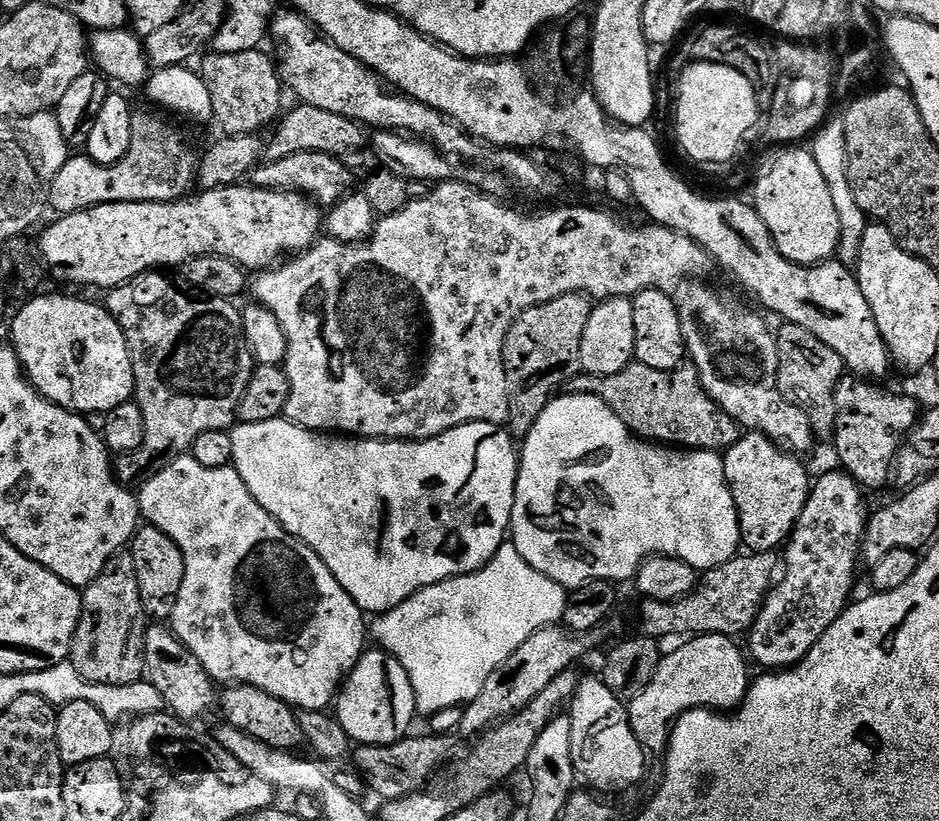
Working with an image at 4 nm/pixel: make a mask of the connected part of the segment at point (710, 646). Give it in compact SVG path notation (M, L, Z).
M706 634L685 639L672 653L661 655L658 670L646 690L627 701L628 721L645 753L663 753L668 747L670 729L683 712L695 708L735 710L748 693L749 657L735 639L722 634Z

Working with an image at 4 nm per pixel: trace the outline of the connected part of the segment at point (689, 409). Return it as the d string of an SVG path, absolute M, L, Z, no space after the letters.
M635 362L626 365L618 374L609 376L575 376L570 385L572 392L591 394L602 398L635 436L642 440L681 450L723 453L740 439L742 429L702 386L696 369L681 366L672 372L650 370L650 366Z

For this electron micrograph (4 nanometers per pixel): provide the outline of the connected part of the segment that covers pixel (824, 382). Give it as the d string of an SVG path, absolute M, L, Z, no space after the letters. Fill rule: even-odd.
M783 323L776 332L778 346L778 388L782 396L808 418L812 431L819 438L828 439L835 433L837 406L834 392L837 382L845 375L846 369L841 356L835 354L821 339L815 338L805 327L797 324Z

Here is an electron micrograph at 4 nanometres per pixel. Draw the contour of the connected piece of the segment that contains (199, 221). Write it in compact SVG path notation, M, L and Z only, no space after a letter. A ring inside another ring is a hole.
M255 186L219 188L171 200L169 204L110 202L56 218L40 236L38 256L54 279L64 284L81 284L84 288L103 290L127 284L143 272L168 270L171 264L183 266L199 256L225 256L245 270L260 270L275 265L281 258L299 254L316 243L322 232L322 212L319 210L315 199L299 192L277 192L274 188Z

